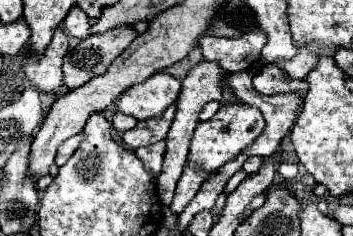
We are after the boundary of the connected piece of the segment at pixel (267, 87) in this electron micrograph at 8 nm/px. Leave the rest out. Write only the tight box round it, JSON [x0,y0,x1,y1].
[252,65,308,95]

